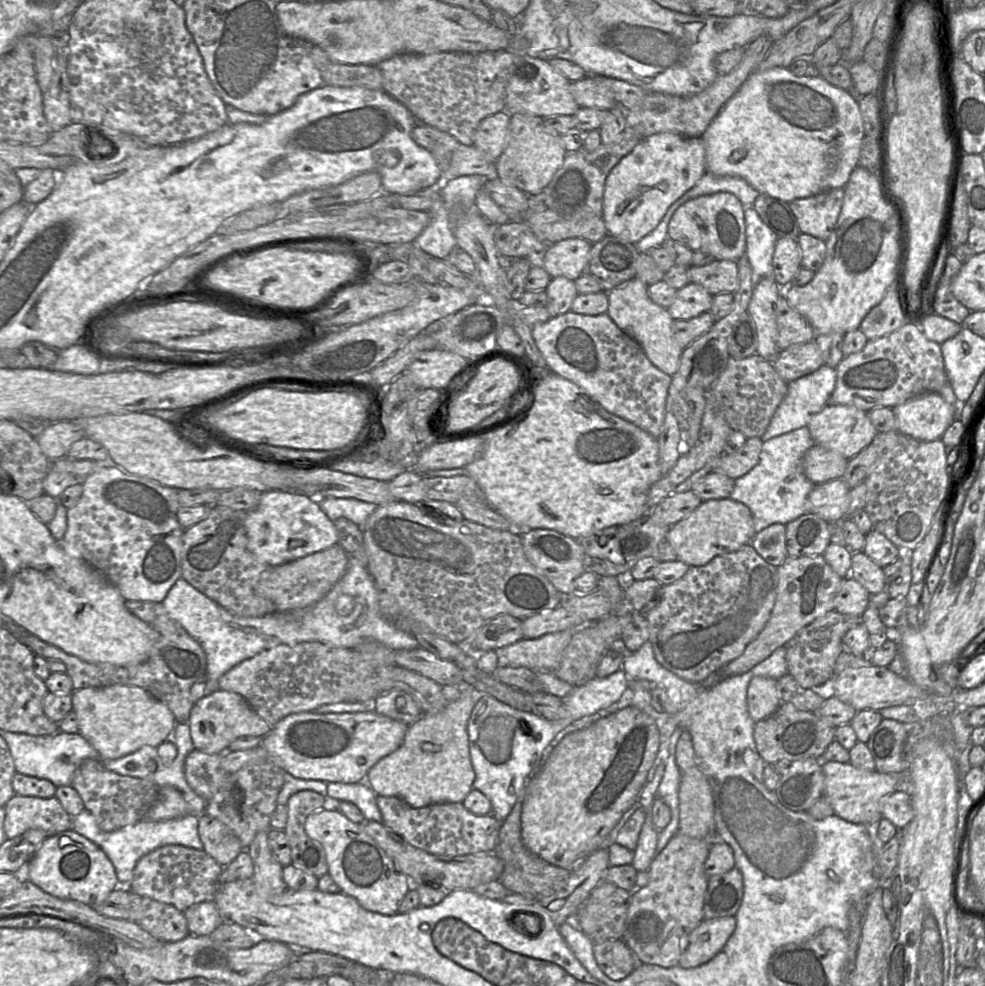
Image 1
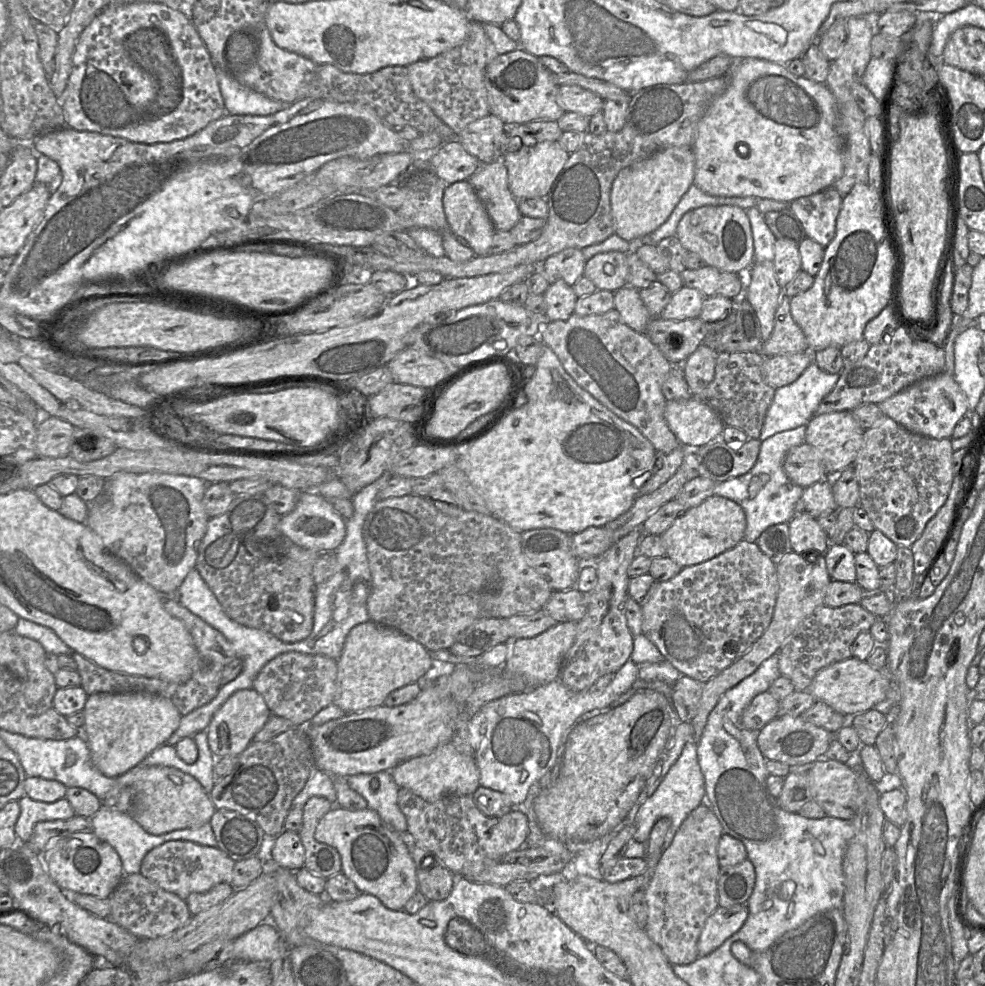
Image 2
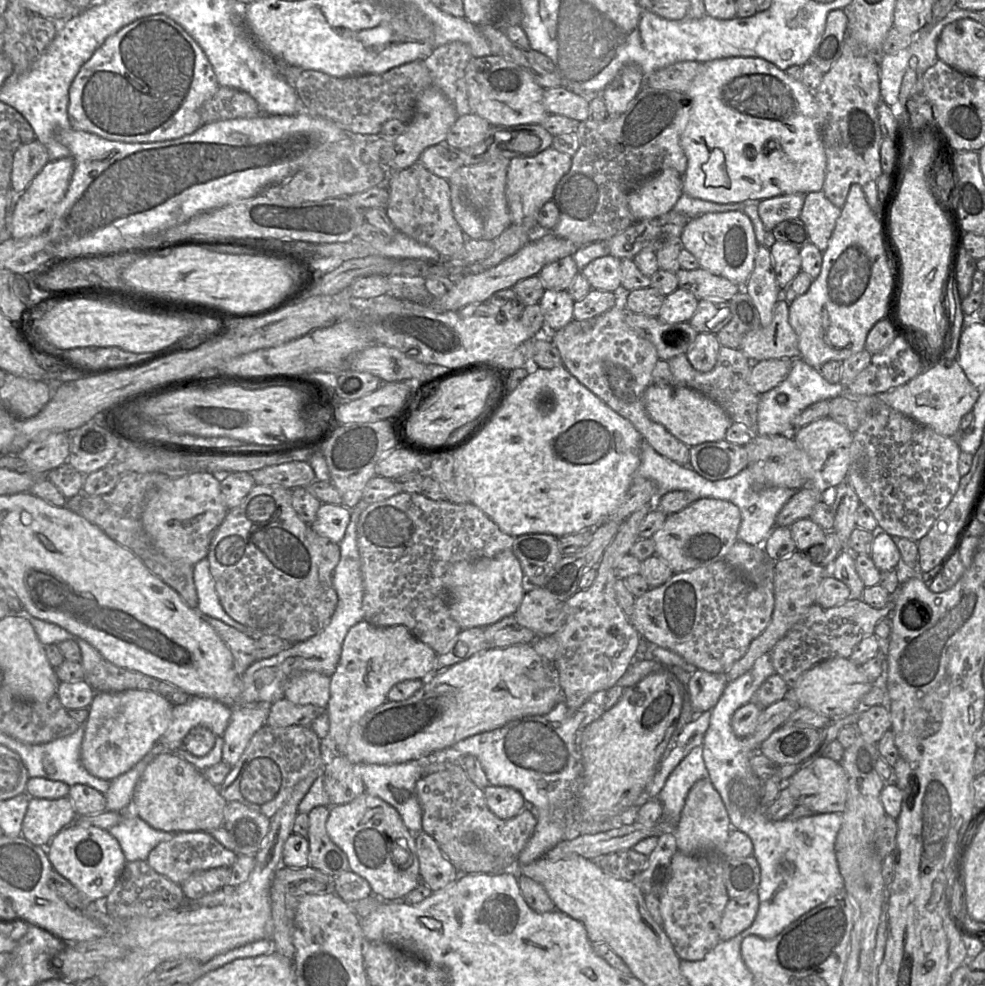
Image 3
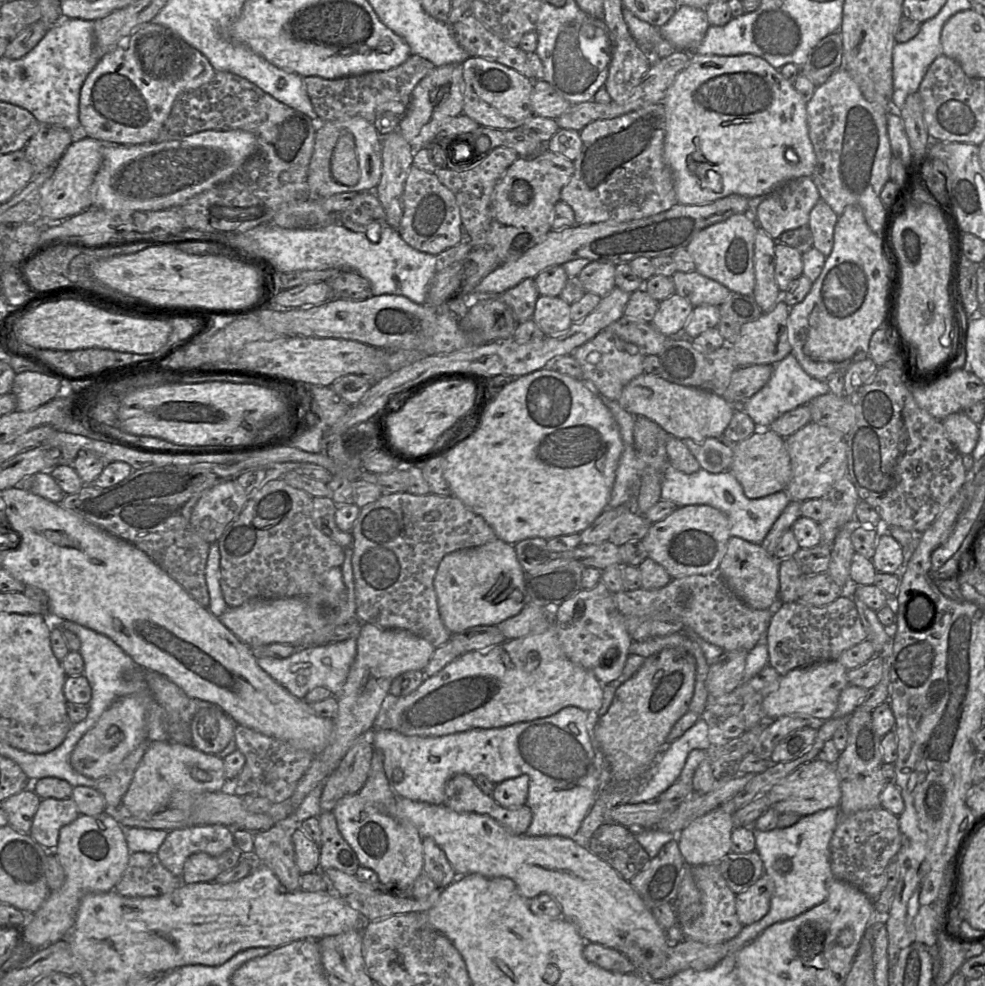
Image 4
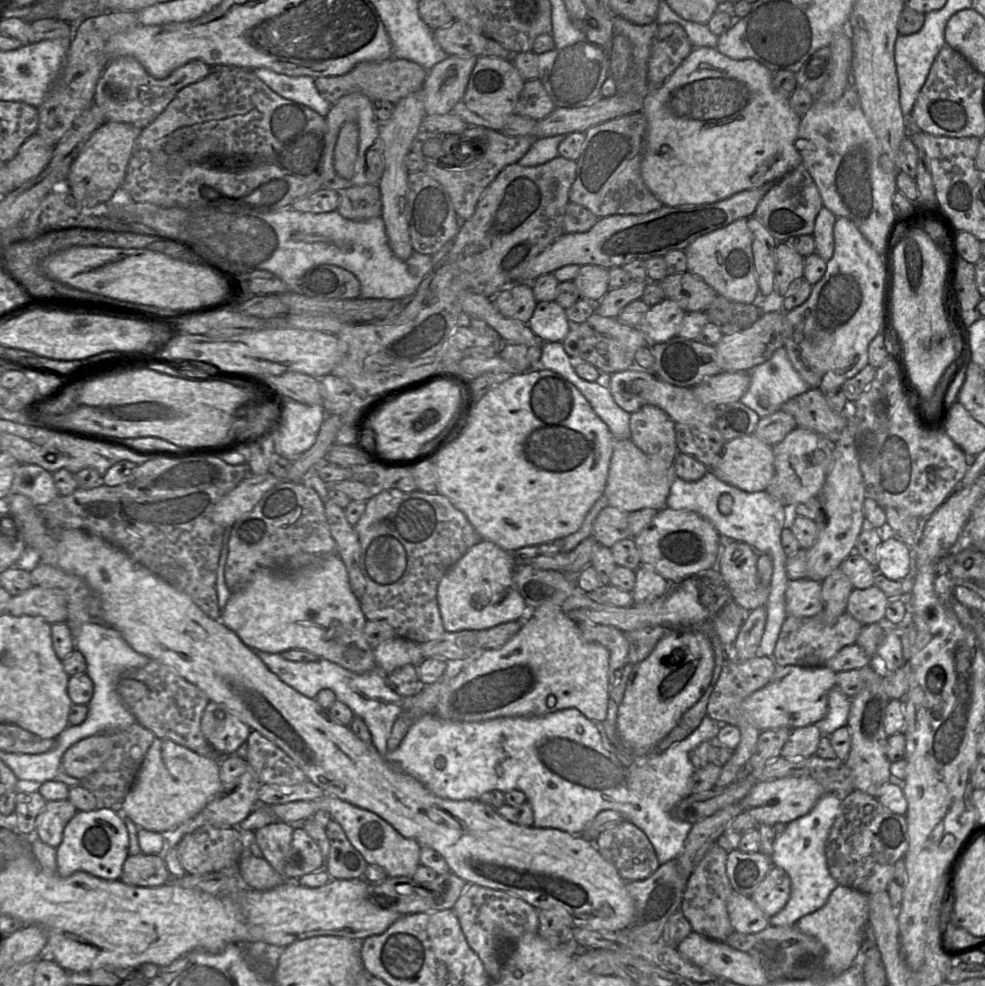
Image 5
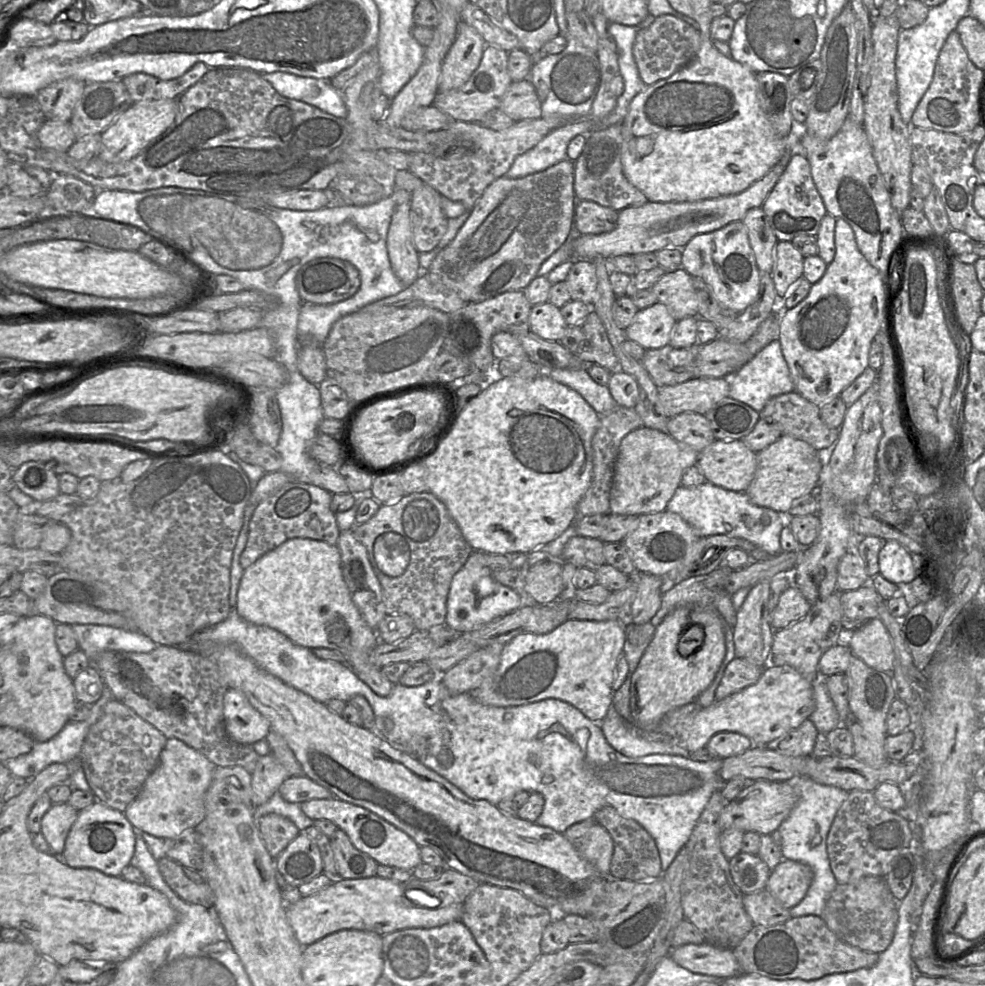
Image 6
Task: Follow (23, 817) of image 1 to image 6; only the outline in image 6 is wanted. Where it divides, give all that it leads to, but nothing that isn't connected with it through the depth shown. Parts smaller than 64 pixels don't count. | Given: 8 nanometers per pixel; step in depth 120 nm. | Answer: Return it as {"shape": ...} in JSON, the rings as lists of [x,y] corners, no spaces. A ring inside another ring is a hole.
{"shape":[[[69,803],[52,804],[41,820],[40,833],[52,849],[55,856],[60,856],[65,847],[69,831],[77,819],[79,811]]]}

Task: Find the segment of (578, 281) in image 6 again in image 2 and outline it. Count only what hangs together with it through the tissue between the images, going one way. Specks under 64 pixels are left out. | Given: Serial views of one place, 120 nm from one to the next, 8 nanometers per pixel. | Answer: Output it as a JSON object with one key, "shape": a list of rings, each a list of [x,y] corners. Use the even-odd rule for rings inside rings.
{"shape":[[[608,251],[594,255],[586,261],[584,276],[591,280],[598,290],[612,292],[628,285],[629,267],[627,253]]]}

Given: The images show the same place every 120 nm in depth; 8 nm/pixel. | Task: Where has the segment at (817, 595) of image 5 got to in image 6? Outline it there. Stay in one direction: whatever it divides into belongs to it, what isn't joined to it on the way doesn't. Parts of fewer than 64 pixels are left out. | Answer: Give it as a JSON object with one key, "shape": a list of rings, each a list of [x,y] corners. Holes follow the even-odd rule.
{"shape":[[[792,584],[780,595],[776,607],[771,612],[771,626],[775,631],[784,629],[804,618],[811,608],[812,604]]]}

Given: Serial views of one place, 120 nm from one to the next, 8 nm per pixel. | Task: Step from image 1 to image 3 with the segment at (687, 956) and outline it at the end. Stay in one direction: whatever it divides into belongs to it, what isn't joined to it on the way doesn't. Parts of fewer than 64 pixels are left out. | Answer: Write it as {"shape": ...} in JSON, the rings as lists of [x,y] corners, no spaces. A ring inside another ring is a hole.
{"shape":[[[757,889],[745,896],[729,899],[719,927],[721,942],[728,941],[749,928],[757,915],[758,908]]]}

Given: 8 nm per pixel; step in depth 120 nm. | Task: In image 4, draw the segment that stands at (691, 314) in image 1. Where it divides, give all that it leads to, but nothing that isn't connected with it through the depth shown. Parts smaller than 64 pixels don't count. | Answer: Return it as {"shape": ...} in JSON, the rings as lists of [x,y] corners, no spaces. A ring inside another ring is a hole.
{"shape":[[[674,293],[659,302],[651,324],[668,338],[682,335],[693,308],[687,299]]]}

